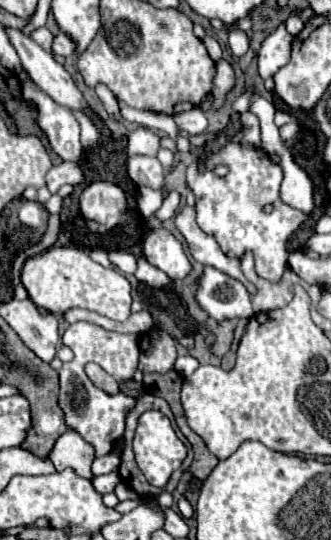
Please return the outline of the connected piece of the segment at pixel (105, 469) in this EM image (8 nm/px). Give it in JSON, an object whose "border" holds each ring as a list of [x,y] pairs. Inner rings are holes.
{"border":[[[120,438],[120,444],[106,456],[98,458],[96,460],[96,466],[94,466],[94,474],[108,474],[108,472],[116,472],[118,466],[120,466],[120,454],[122,454],[122,444],[124,444],[124,438]]]}

